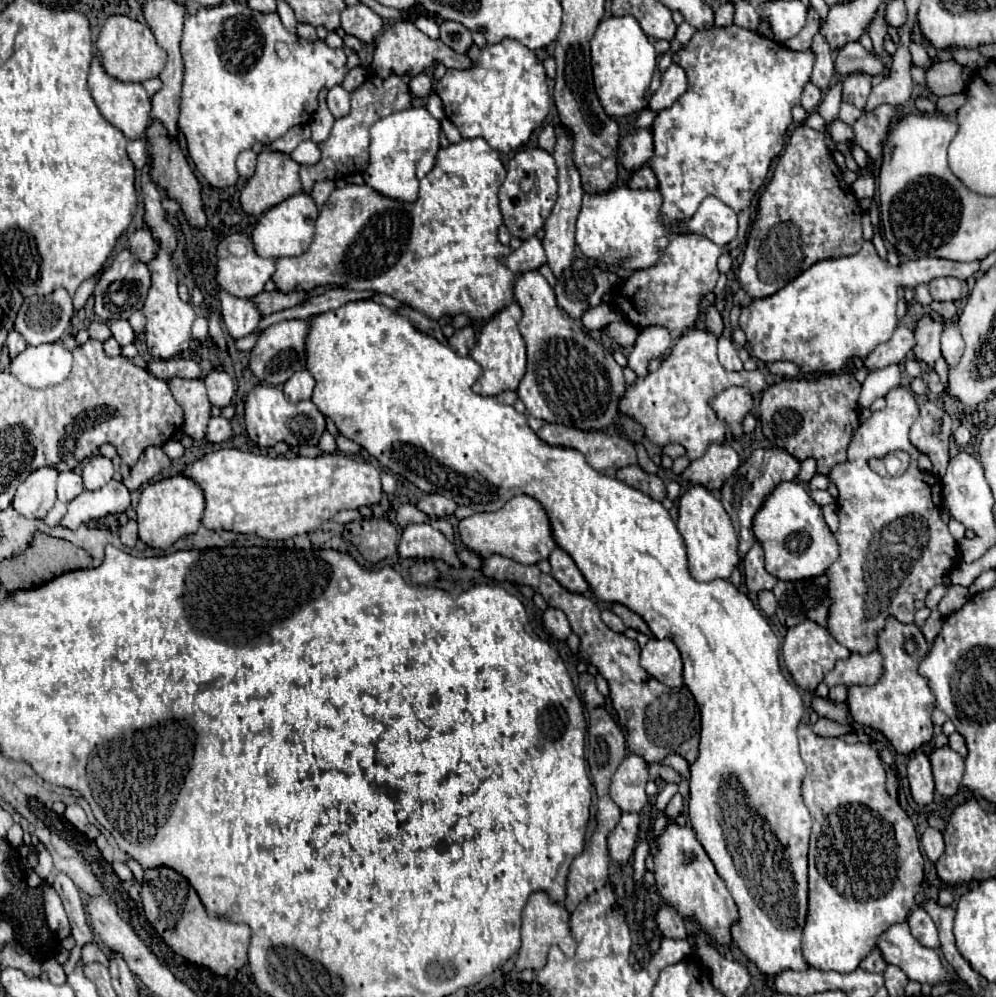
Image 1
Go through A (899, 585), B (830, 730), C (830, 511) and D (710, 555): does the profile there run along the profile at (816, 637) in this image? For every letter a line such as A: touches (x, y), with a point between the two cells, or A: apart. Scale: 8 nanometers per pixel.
A: touches (837, 640)
B: apart
C: apart
D: apart

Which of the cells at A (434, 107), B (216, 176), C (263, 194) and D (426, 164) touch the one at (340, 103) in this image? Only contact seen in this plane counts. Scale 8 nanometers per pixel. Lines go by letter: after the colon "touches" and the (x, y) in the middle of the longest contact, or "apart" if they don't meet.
A: apart
B: touches (332, 85)
C: apart
D: apart

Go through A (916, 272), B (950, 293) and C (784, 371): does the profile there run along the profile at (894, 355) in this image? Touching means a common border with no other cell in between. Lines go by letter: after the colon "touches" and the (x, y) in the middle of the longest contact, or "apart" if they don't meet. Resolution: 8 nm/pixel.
A: touches (882, 342)
B: apart
C: apart

